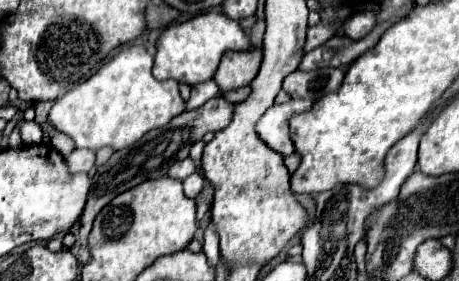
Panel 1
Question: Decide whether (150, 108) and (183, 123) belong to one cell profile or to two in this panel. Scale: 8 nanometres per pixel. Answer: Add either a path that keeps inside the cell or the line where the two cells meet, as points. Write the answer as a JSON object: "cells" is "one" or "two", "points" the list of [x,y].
{"cells":"two","points":[[115,151],[133,146],[148,132],[163,128],[172,118],[185,111]]}

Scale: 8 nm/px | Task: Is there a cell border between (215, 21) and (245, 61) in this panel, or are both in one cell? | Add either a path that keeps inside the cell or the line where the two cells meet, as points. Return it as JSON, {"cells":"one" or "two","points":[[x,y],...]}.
{"cells":"two","points":[[214,79],[214,74],[218,70],[224,54],[227,54],[229,51],[247,52],[251,47]]}

